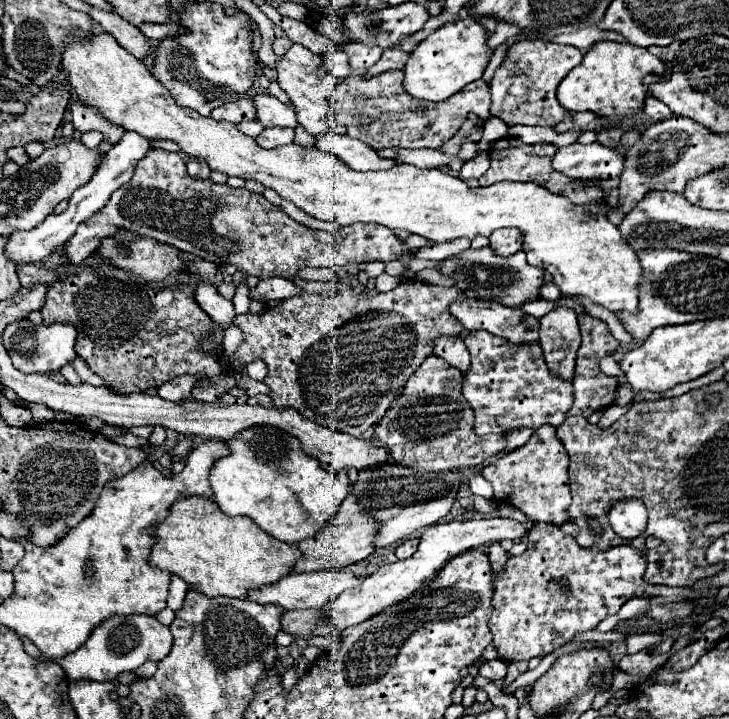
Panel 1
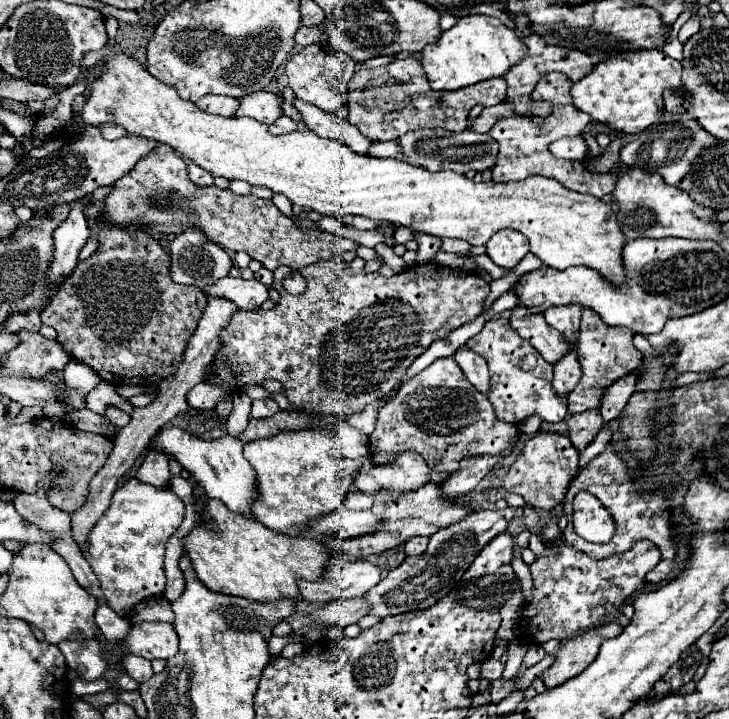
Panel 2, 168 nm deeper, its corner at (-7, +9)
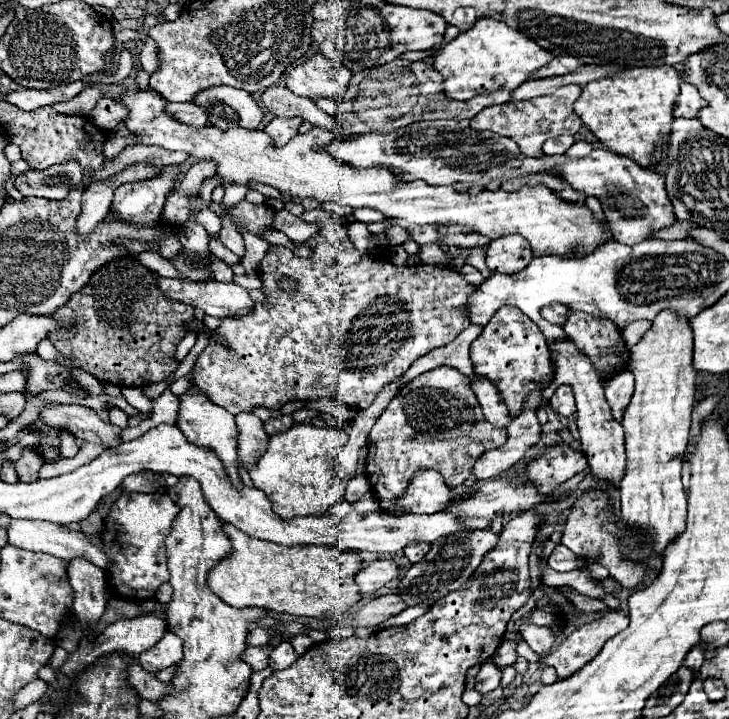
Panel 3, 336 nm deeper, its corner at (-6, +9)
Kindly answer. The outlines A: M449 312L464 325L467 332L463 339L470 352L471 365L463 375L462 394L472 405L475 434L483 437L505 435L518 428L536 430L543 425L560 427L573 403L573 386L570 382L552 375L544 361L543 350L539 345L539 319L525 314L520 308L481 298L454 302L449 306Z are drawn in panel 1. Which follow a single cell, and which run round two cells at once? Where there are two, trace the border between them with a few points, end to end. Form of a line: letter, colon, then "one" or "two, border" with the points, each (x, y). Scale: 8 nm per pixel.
A: two, border (467, 333), (484, 329), (504, 337), (509, 342), (533, 342), (538, 344)

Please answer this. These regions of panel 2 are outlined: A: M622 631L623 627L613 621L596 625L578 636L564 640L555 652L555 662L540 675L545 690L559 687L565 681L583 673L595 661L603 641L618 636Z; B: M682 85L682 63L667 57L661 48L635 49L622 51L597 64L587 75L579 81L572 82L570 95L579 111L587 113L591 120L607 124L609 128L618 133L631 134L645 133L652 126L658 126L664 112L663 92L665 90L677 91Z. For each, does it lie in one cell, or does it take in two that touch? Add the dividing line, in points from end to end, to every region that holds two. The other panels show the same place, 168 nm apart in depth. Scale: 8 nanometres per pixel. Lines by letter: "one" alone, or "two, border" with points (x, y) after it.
A: one
B: one

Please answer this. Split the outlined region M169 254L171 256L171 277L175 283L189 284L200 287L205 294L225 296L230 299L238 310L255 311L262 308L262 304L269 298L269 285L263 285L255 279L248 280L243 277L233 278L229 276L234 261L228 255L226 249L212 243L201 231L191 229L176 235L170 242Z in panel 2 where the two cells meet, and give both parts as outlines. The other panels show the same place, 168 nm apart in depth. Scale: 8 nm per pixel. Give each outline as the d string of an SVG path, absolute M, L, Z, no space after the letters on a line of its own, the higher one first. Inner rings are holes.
M191 229L176 235L170 242L169 254L171 256L171 277L175 283L189 284L200 287L210 287L221 279L229 276L234 261L228 255L226 249L212 243L201 231Z
M227 276L210 287L204 287L205 294L225 296L230 299L238 310L255 311L262 308L262 304L269 298L269 285L263 285L255 279L248 280L243 277L233 278Z

